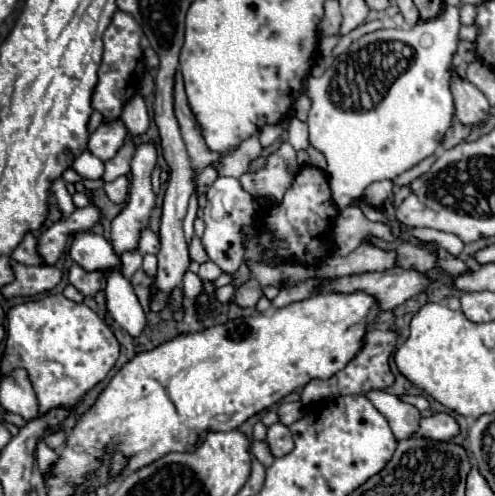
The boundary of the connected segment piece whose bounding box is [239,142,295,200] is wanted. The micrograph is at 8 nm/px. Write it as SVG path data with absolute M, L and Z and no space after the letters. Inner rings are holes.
M283 142L279 146L279 150L271 152L265 158L263 168L259 168L255 172L245 172L239 178L243 190L247 190L255 200L267 198L267 196L281 200L281 196L285 194L285 188L289 188L289 184L293 180L291 172L289 172L289 168L293 168L293 158L295 158L293 146Z

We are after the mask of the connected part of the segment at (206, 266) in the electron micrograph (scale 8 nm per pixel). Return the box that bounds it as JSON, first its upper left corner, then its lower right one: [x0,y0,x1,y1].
[199,262,221,280]

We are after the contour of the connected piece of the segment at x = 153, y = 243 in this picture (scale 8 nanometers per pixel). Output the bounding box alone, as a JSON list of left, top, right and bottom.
[139,228,159,254]

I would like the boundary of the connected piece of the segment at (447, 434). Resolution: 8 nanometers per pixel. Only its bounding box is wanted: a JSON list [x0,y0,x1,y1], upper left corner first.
[415,414,459,440]

